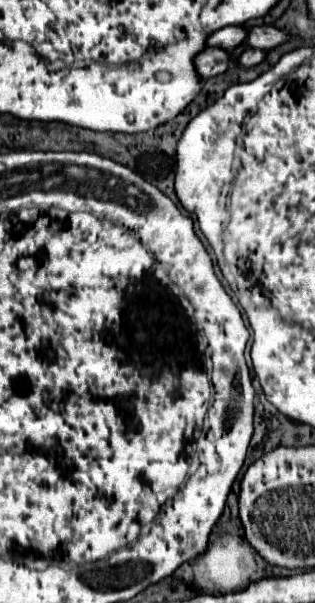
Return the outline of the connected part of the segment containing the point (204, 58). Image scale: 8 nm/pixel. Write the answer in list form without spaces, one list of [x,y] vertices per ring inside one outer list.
[[[204,48],[194,58],[194,66],[196,66],[198,76],[200,78],[210,78],[210,76],[226,72],[228,58],[230,58],[230,54],[222,48]]]

